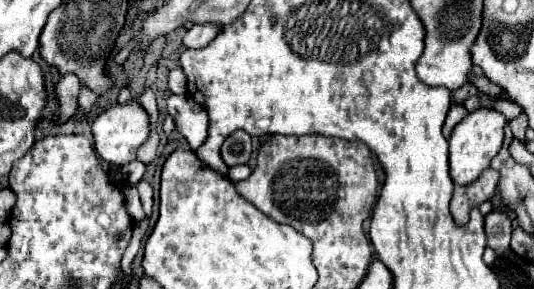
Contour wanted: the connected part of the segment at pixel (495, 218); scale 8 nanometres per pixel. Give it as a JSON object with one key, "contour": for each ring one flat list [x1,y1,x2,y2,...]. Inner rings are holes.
{"contour":[[493,210,485,216,485,232,489,240,489,248,493,248,499,256,507,254,511,242,511,218,503,210]]}

